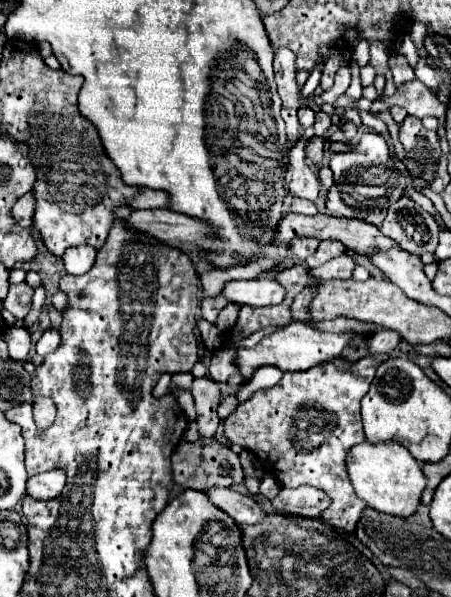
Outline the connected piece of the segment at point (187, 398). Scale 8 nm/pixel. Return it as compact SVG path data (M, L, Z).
M170 386L170 388L172 388L172 394L178 398L182 410L186 412L188 420L194 420L194 418L196 418L196 408L194 408L194 398L192 398L192 394L190 394L188 390L180 390L180 388L174 388L174 386Z

